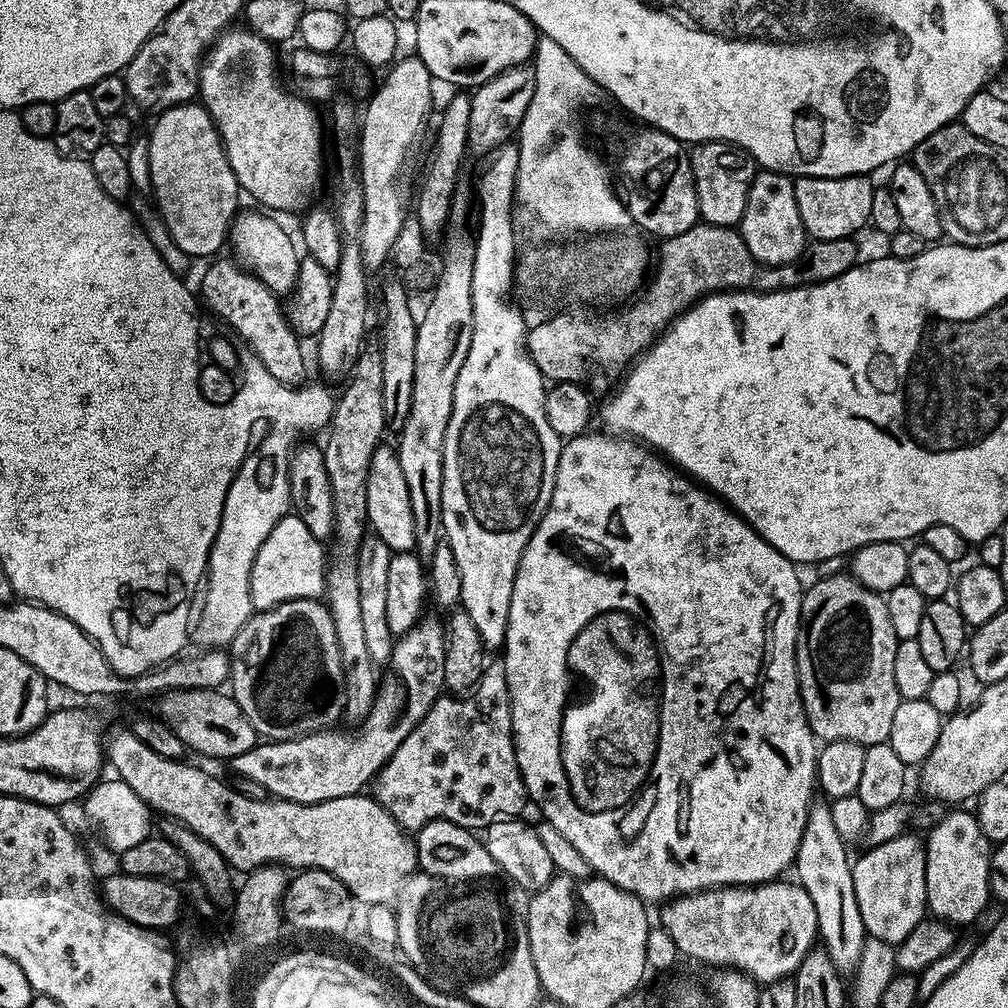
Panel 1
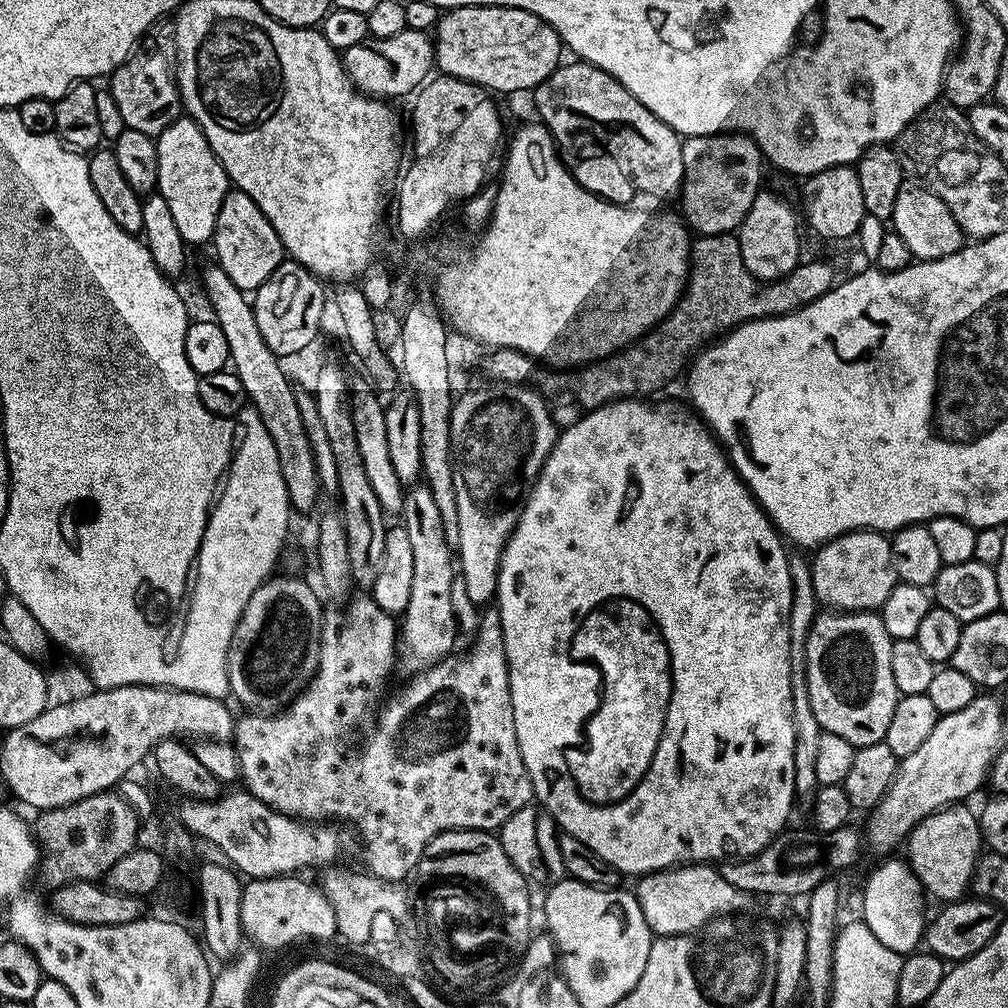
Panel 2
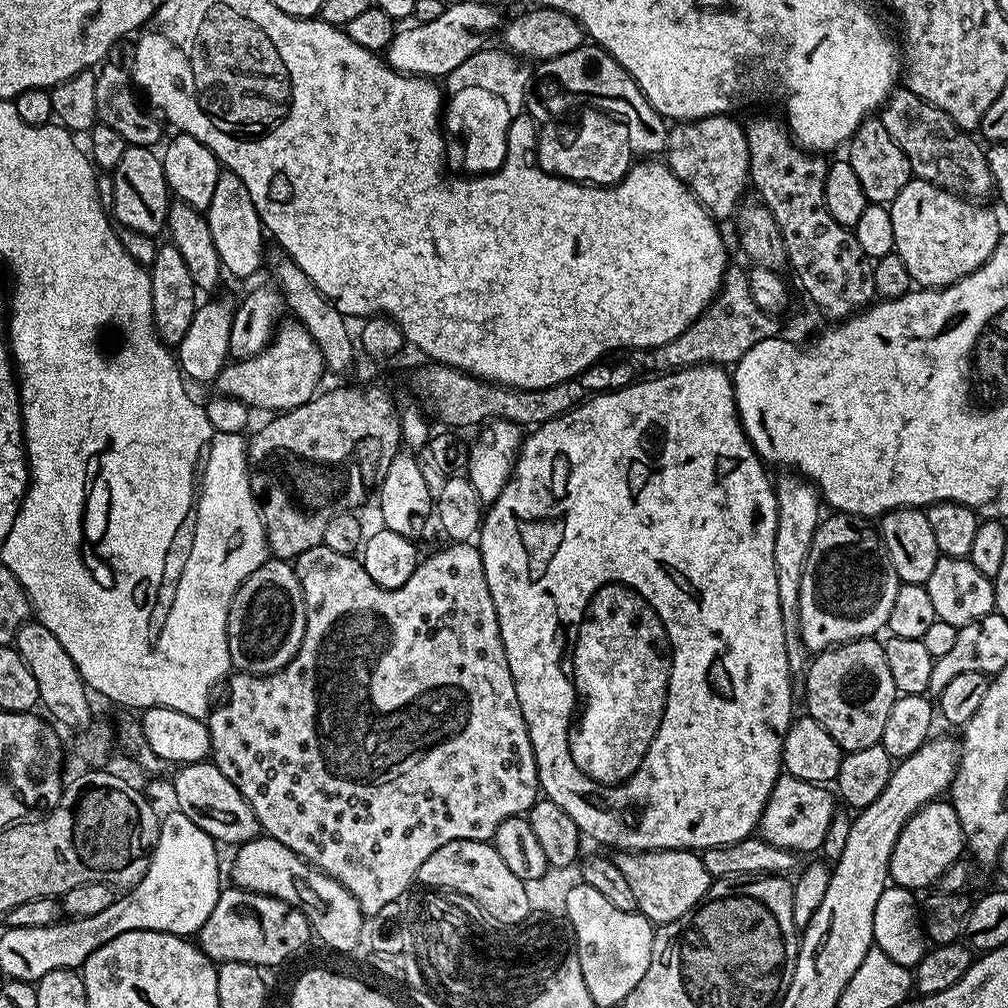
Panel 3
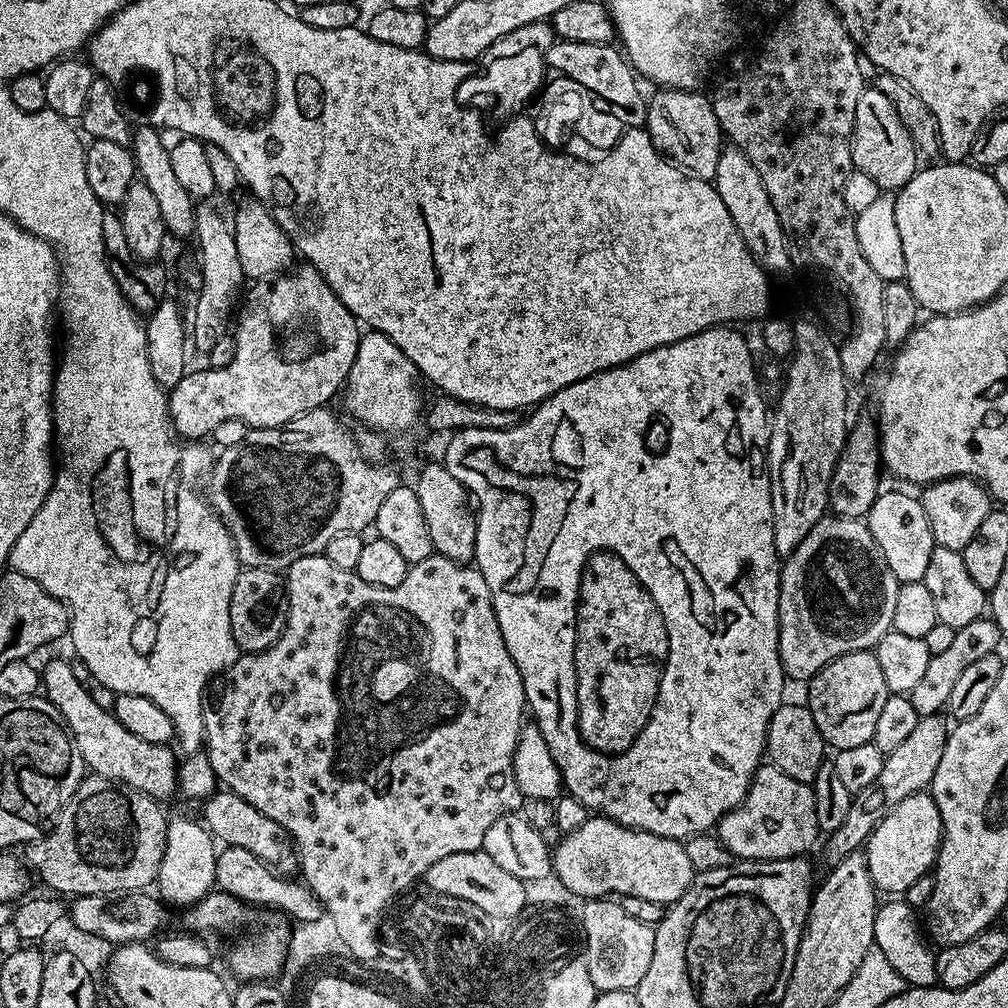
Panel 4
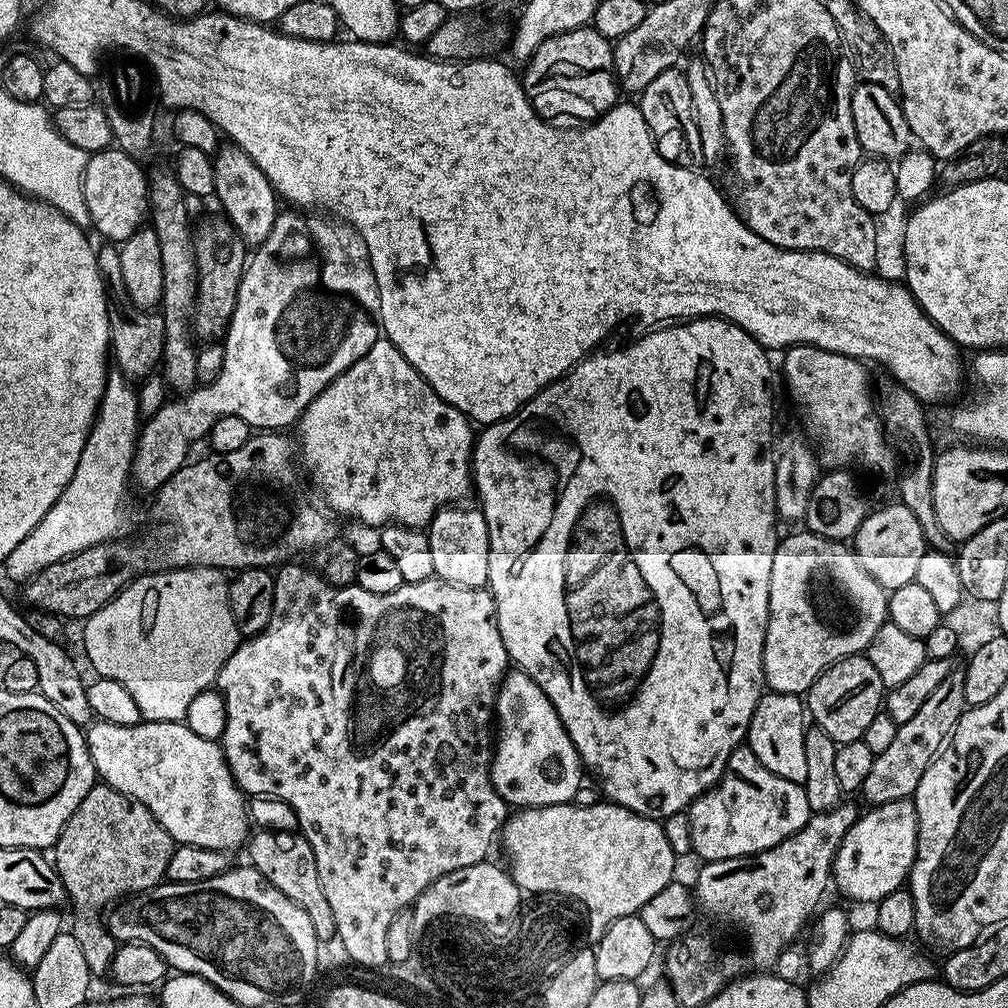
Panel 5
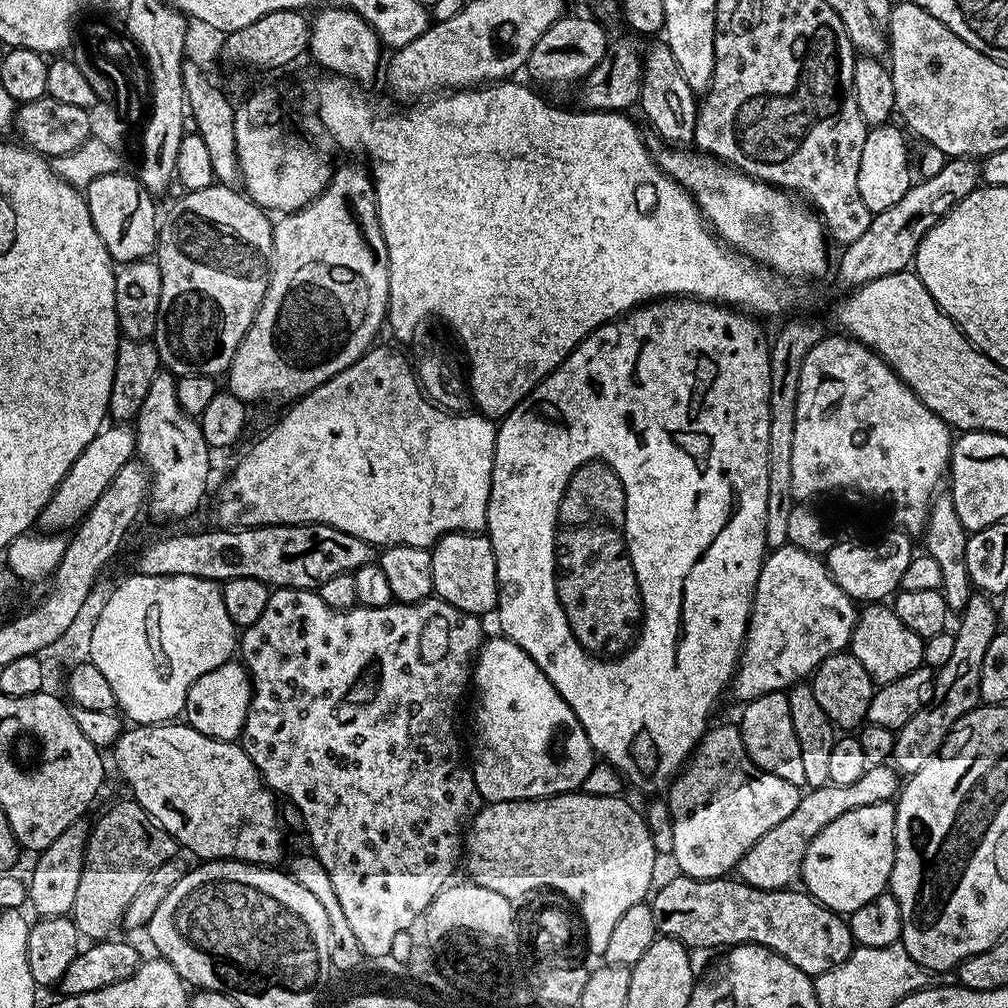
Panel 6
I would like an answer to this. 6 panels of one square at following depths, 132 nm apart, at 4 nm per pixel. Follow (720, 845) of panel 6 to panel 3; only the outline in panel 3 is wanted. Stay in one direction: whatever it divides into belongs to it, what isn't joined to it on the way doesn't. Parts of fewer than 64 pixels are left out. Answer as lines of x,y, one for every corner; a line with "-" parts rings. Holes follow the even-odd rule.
787,774
774,782
774,790
760,815
758,835
760,839
770,842
779,848
789,848
790,851
803,854
816,854
823,849
826,830
830,830
832,817
838,811
837,801
833,793
822,784
811,784
802,778
794,778

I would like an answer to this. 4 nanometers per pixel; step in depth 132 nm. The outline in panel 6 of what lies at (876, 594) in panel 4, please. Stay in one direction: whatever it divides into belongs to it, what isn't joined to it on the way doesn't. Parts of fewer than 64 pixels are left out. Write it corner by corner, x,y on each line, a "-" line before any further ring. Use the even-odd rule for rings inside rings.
787,543
773,548
764,557
756,583
756,597
752,599
752,613
744,647
740,649
740,663
734,677
734,688
740,691
741,701
757,700
762,694
784,692
793,684
811,677
822,661
833,652
843,652
851,645
852,631
858,615
857,601
836,585
821,557

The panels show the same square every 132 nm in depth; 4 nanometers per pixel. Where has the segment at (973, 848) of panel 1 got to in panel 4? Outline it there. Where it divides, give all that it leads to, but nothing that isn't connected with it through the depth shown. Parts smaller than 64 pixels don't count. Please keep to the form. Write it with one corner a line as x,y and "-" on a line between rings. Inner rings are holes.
927,791
910,794
910,798
898,802
898,806
894,806
894,810
890,810
890,814
886,814
886,818
882,818
882,822
878,822
878,826
870,834
868,843
863,849
863,854
868,860
870,878
877,889
897,888
897,890
903,890
914,886
914,882
918,882
918,878
929,875
933,871
936,855
940,853
940,842
943,839
942,818
931,794

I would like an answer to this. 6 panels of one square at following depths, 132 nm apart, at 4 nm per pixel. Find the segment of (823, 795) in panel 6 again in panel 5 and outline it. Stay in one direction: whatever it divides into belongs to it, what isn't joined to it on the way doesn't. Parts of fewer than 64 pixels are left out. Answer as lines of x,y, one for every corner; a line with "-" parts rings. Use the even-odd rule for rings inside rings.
841,802
825,812
813,812
802,830
757,856
709,860
703,865
696,888
694,884
695,903
714,923
740,932
753,969
771,969
768,967
783,954
784,947
803,930
812,907
830,888
836,851
857,815
858,808

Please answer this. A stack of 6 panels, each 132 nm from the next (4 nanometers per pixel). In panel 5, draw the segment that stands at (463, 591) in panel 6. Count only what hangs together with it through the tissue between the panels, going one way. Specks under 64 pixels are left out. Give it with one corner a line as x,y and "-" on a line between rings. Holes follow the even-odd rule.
449,506
440,509
427,526
430,551
434,561
435,579
445,580
463,588
483,588
490,574
488,527
479,507

